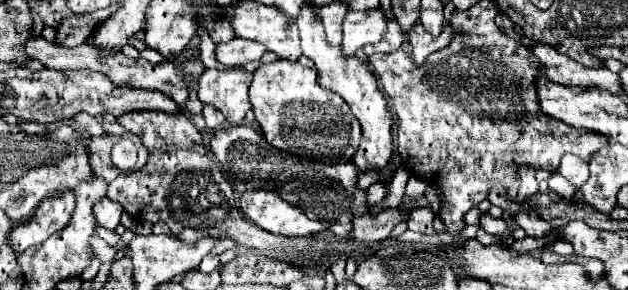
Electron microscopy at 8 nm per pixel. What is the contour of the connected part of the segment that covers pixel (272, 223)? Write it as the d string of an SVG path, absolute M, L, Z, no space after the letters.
M244 192L238 200L240 212L266 232L282 236L306 236L324 232L324 222L310 220L300 208L284 202L274 192Z

